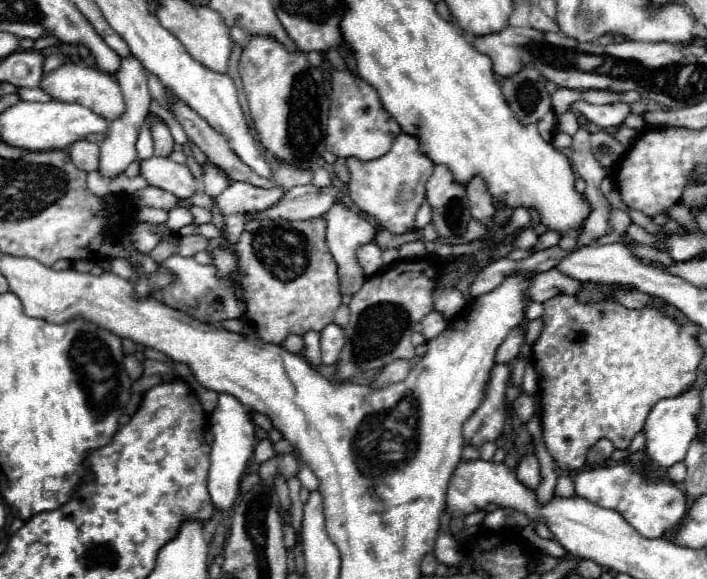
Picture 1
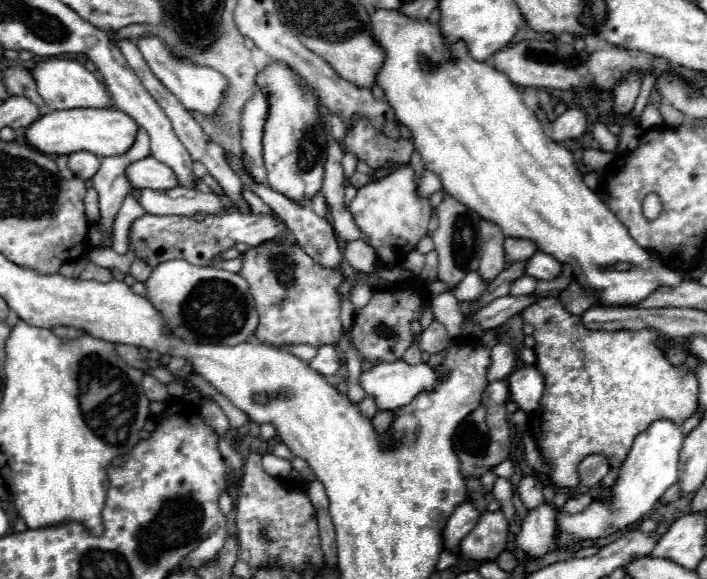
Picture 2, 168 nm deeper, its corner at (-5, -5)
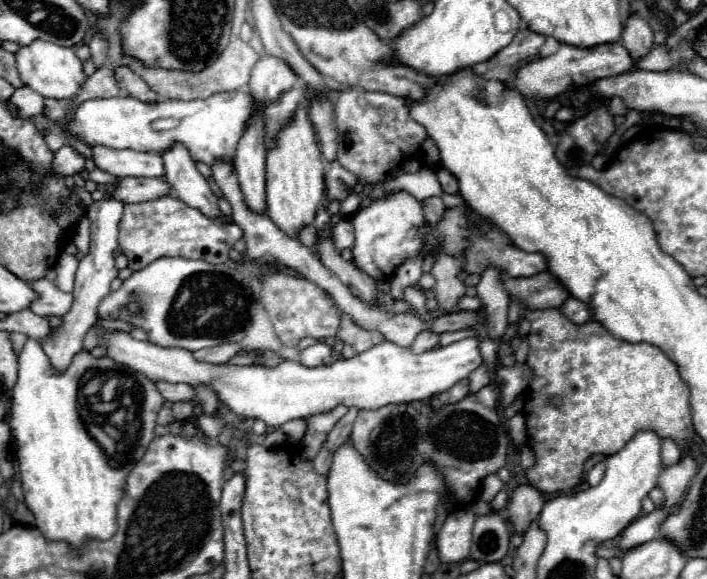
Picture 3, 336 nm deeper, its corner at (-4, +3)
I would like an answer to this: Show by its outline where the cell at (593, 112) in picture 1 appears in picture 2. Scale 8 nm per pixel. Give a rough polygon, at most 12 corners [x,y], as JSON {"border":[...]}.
{"border":[[626,76],[614,88],[610,116],[628,116],[634,108],[640,80]]}

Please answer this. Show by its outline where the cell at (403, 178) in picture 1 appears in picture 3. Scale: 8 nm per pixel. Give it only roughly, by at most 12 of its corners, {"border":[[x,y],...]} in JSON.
{"border":[[407,192],[353,214],[353,264],[387,280],[421,254],[423,206]]}

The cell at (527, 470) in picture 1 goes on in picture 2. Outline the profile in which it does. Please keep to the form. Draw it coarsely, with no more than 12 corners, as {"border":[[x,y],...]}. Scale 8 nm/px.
{"border":[[536,474],[524,476],[518,492],[526,508],[544,500]]}

